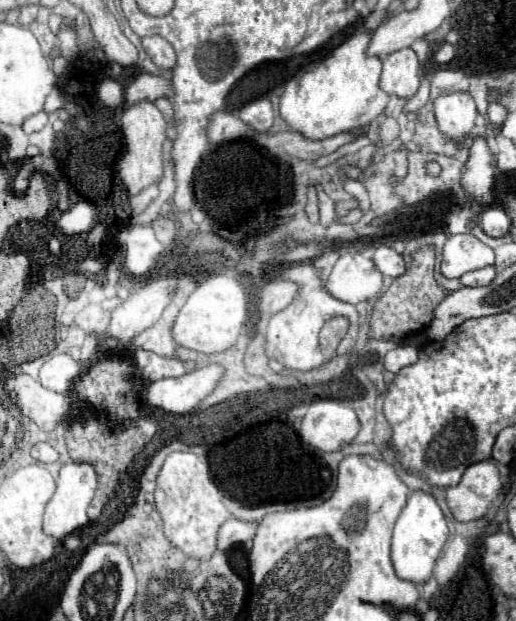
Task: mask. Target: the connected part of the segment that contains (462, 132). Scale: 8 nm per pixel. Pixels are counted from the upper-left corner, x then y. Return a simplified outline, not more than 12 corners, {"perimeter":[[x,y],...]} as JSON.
{"perimeter":[[469,93],[437,97],[439,131],[461,145],[477,109]]}

